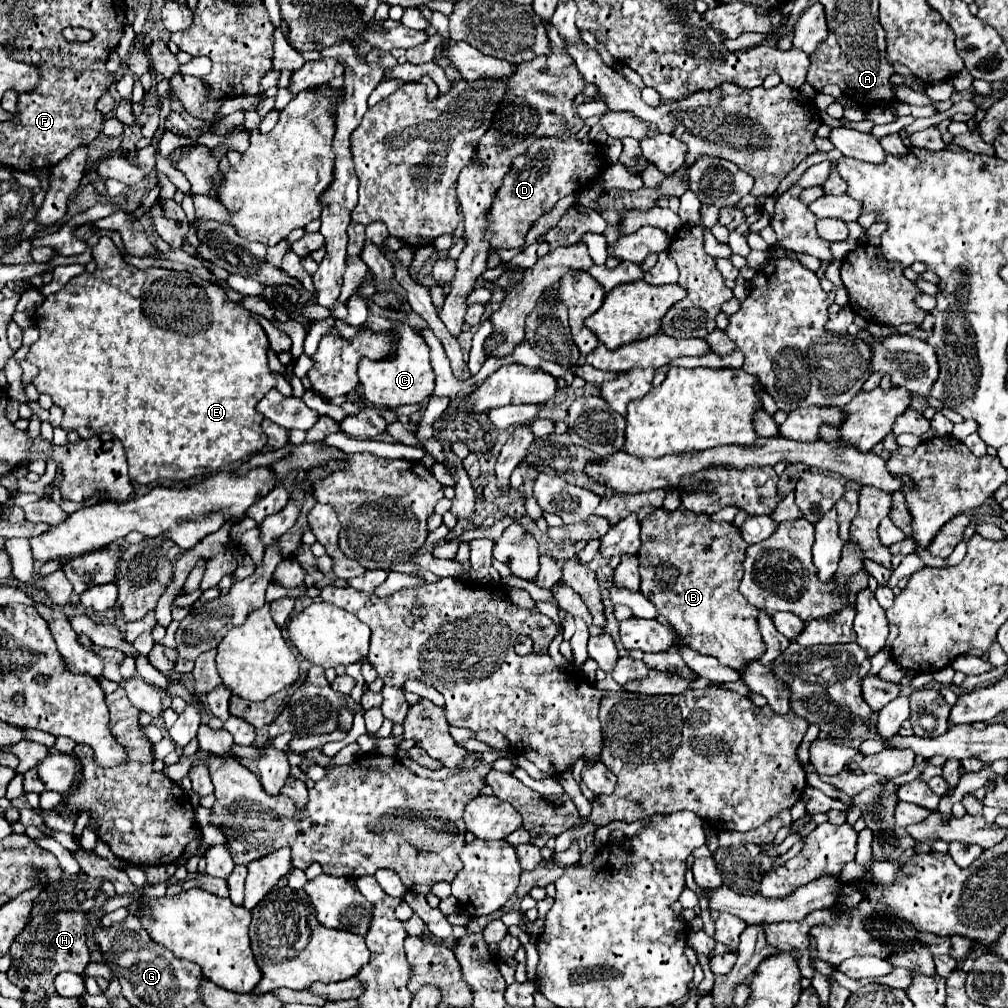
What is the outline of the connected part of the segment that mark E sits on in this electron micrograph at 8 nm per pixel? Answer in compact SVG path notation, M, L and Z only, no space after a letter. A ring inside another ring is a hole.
M102 235L98 245L94 247L94 261L98 263L96 273L82 273L82 275L70 279L58 293L48 295L44 299L44 303L36 309L36 325L40 329L40 339L30 347L30 353L26 357L32 365L36 365L40 369L40 373L32 381L32 385L38 389L38 393L48 393L52 397L54 405L58 405L64 411L64 419L62 419L60 427L64 431L76 431L80 435L80 439L88 439L88 437L94 437L96 433L104 433L104 431L114 433L126 449L130 481L138 483L138 485L148 485L156 479L174 479L174 481L196 479L196 477L202 477L202 475L208 475L214 471L230 469L230 467L238 465L242 459L262 451L262 447L266 445L266 433L260 427L264 417L256 411L256 405L270 389L276 387L276 379L268 367L268 349L270 349L268 337L266 337L262 325L256 319L252 319L250 311L244 309L240 303L232 303L218 285L202 287L200 283L210 283L210 281L202 281L202 277L196 273L158 269L158 267L140 271L140 269L124 263L124 259L120 257L116 245L112 243L112 239L108 235ZM214 299L224 301L224 307L220 311L210 309L210 301L214 301Z

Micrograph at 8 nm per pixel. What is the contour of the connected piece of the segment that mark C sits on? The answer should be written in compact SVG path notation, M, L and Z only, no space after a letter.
M396 325L396 333L400 335L400 339L398 339L398 353L394 359L384 359L384 361L362 359L358 365L358 377L364 399L372 405L386 409L396 409L400 405L410 405L410 403L422 403L434 393L434 371L430 367L430 349L424 337L420 333L414 333L408 325Z

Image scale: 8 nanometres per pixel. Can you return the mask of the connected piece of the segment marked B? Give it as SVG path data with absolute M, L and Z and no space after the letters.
M656 509L642 521L642 547L638 551L642 575L640 591L644 597L654 603L658 613L668 619L694 651L716 657L722 665L732 667L738 673L742 673L750 661L758 661L764 655L764 641L758 631L758 609L748 605L738 591L746 547L740 529L732 523L710 523L708 515L696 515L682 509L676 509L674 513Z

